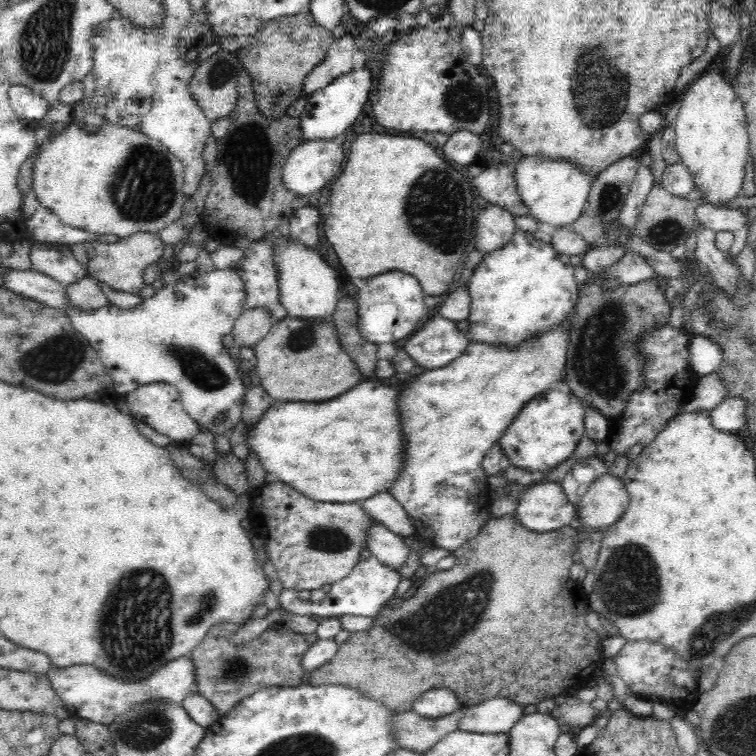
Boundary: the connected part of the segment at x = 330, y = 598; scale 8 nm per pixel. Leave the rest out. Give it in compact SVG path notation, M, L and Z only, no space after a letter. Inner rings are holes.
M374 556L367 560L360 560L356 566L343 579L337 580L330 585L330 590L322 602L314 603L298 597L294 589L283 588L277 596L280 607L296 616L310 616L321 619L336 618L342 616L371 616L376 617L380 610L390 600L400 582L399 571L384 565Z

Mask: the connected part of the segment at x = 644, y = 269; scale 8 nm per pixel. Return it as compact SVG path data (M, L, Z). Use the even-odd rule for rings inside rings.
M625 255L605 274L623 284L638 284L638 282L654 279L657 275L647 260L638 255Z

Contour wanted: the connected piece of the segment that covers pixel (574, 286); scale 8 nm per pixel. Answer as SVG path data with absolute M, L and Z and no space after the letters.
M517 228L506 244L492 252L486 252L482 262L472 270L467 285L471 297L469 321L474 338L472 342L516 348L516 345L522 344L524 340L558 327L571 315L571 308L579 300L580 285L576 283L574 267L571 259L566 254L557 252L551 242L544 242L536 238L534 233Z

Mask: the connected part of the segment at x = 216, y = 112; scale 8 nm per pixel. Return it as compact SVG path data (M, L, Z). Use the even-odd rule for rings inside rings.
M219 48L216 54L212 54L210 58L199 63L193 72L189 85L190 92L211 124L214 124L216 119L227 117L236 108L238 102L238 70L240 70L240 62L238 62L236 54Z

